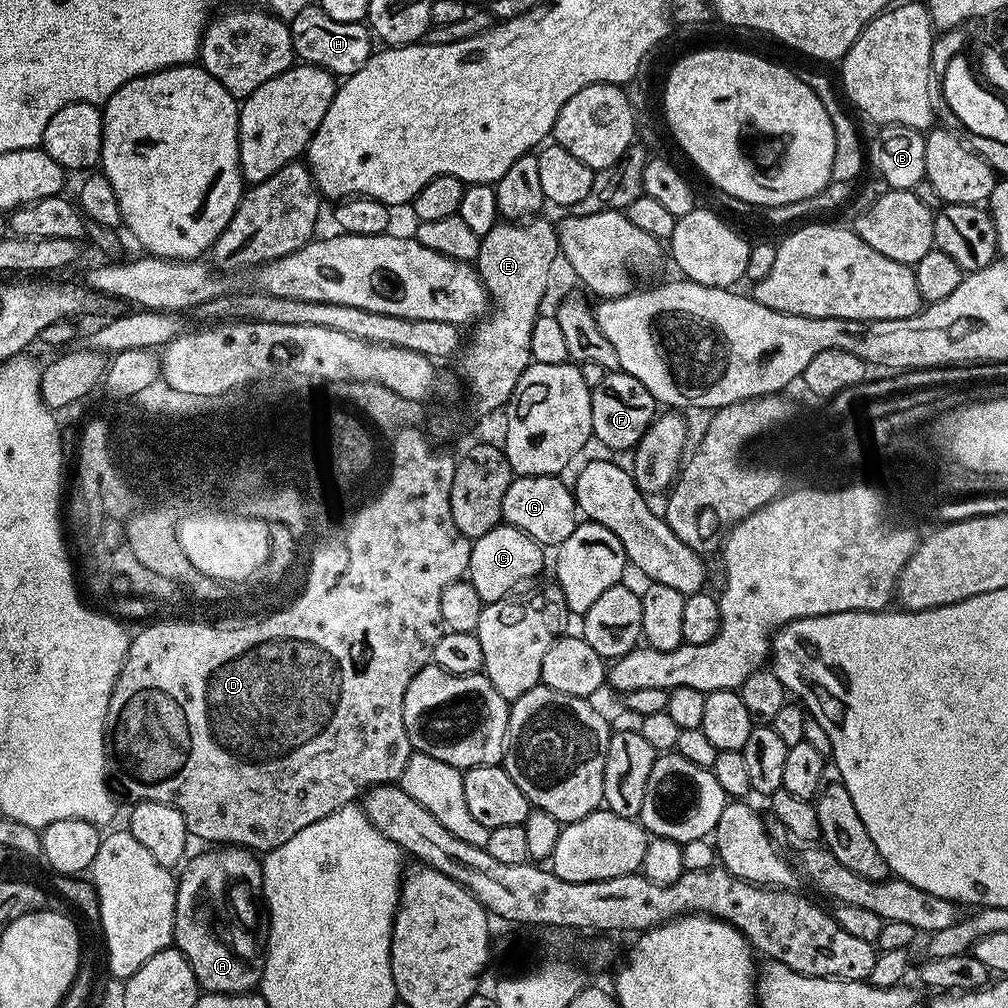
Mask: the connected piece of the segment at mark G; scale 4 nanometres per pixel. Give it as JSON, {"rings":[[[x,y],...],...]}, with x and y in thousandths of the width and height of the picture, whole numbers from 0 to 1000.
{"rings":[[[512,472],[498,494],[499,519],[518,526],[538,542],[554,542],[569,530],[573,519],[573,505],[568,485],[550,472]]]}

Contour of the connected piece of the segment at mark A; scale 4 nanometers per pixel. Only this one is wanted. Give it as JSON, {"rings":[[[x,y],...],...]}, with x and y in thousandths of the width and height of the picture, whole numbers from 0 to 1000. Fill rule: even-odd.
{"rings":[[[214,839],[209,843],[188,852],[182,858],[183,866],[178,866],[171,932],[188,954],[188,962],[192,962],[192,970],[203,985],[249,985],[257,977],[264,943],[258,894],[262,883],[260,857],[247,842],[237,839]],[[226,877],[230,877],[234,892],[231,909]]]}

